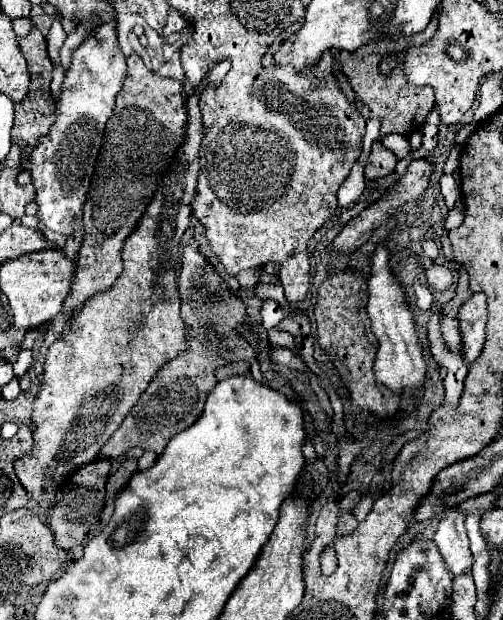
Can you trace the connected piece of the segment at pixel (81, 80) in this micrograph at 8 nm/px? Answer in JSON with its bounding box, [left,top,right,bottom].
[22,23,126,237]

